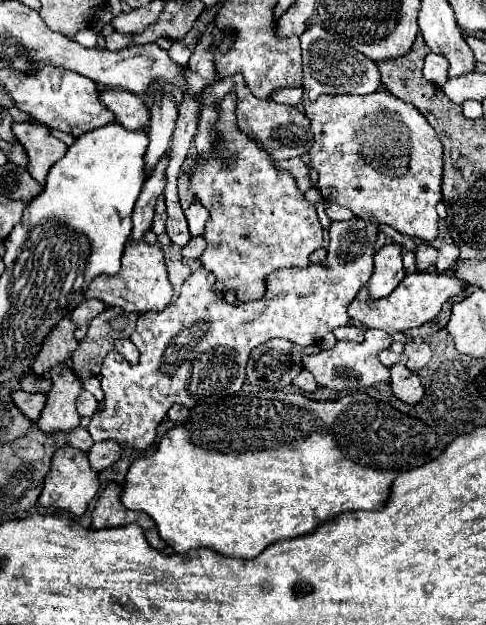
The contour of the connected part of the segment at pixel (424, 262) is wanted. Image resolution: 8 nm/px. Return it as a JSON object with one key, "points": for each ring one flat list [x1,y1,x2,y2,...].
{"points":[[419,244,415,250,415,264,417,270,429,270,437,260,437,250,429,244]]}

